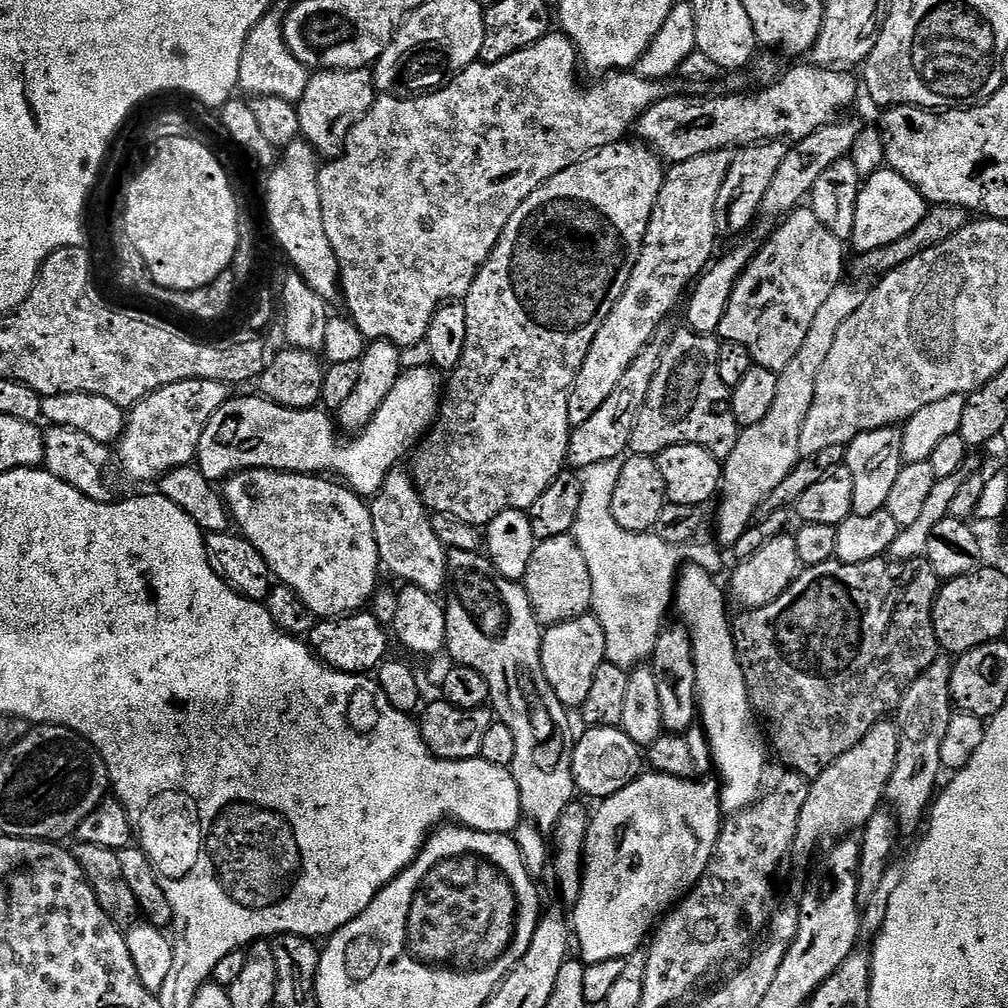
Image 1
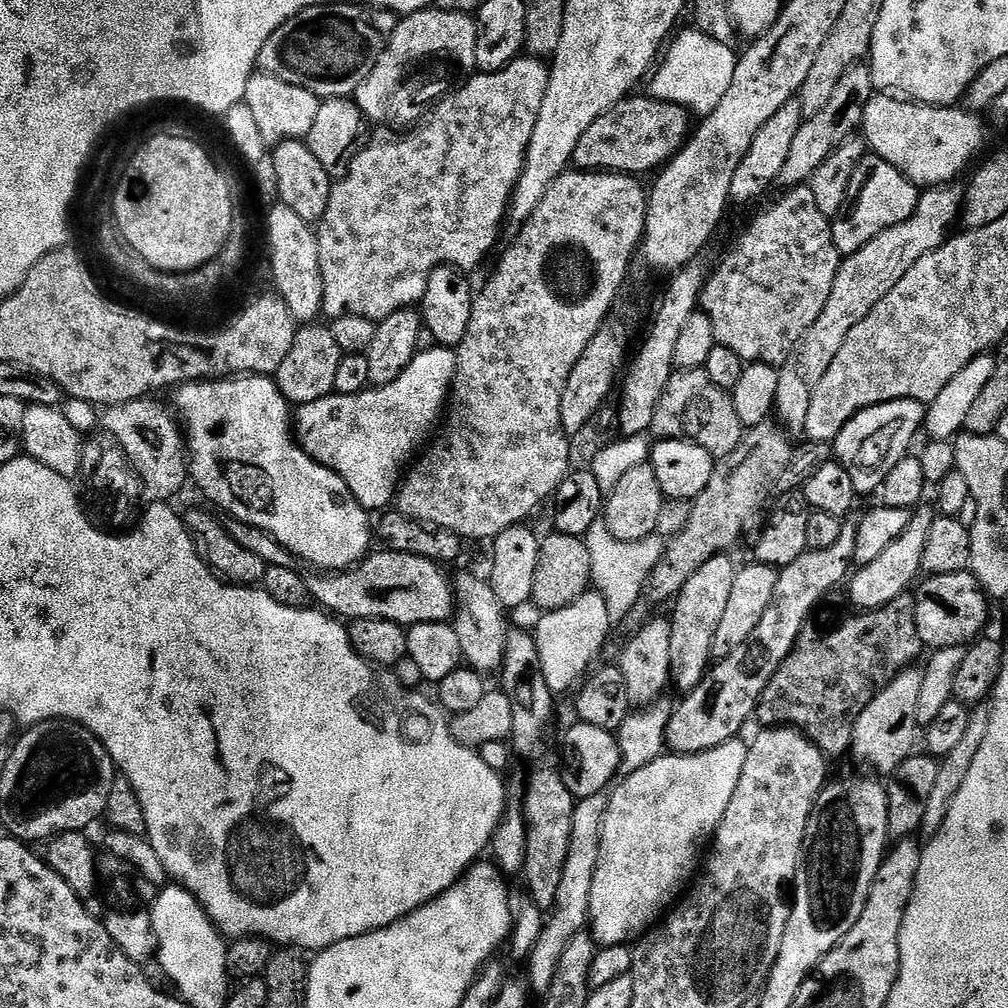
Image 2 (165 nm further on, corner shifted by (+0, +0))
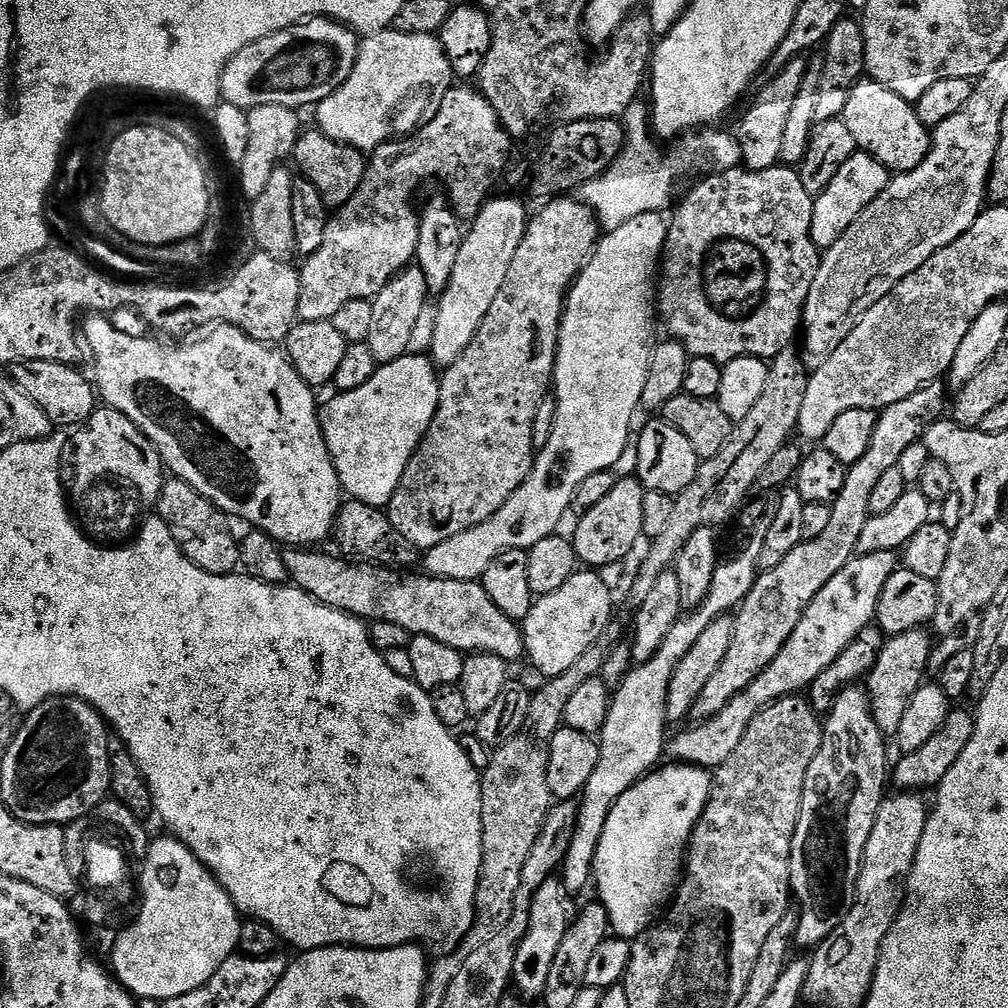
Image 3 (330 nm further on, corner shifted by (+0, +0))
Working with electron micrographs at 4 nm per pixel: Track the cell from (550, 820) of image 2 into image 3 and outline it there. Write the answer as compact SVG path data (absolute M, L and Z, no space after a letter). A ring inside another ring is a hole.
M556 876L547 879L535 892L531 902L530 926L527 927L527 936L520 943L518 954L515 956L513 970L513 985L523 997L541 997L545 990L546 982L550 976L550 969L554 964L554 957L562 944L566 930L570 923L570 912L566 910L568 893L563 881Z

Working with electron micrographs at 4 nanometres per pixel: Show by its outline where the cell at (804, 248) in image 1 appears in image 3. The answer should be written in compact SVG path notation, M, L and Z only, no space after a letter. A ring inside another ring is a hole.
M775 166L757 172L748 171L745 167L726 170L724 173L716 173L703 177L700 185L679 204L671 213L668 225L668 237L664 243L664 255L662 257L662 271L658 276L658 316L668 327L667 335L677 340L689 354L689 357L698 359L712 359L721 366L725 366L734 359L743 356L756 356L758 359L768 362L773 356L777 356L781 350L793 343L796 331L801 331L804 319L804 307L810 298L810 290L814 286L814 278L820 269L822 259L821 249L817 248L814 238L811 236L811 218L814 197L808 193L802 182L799 171L792 166Z

